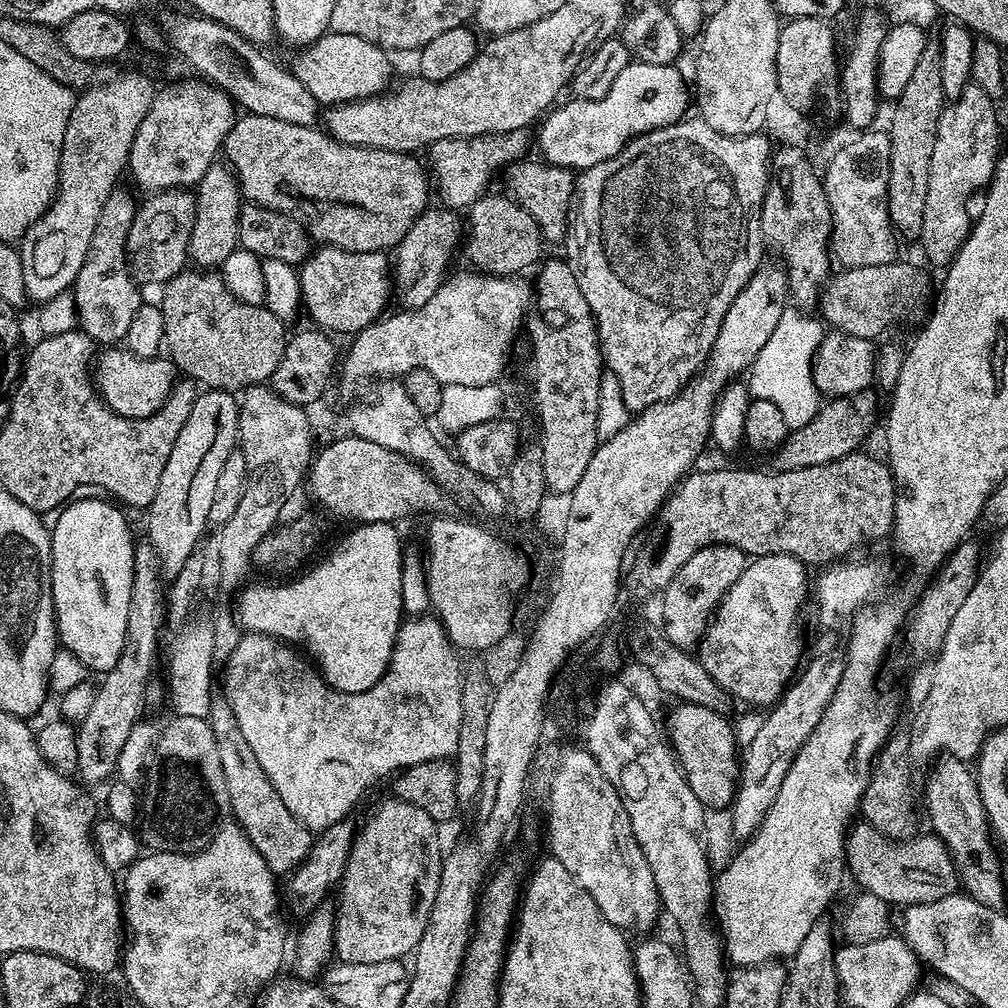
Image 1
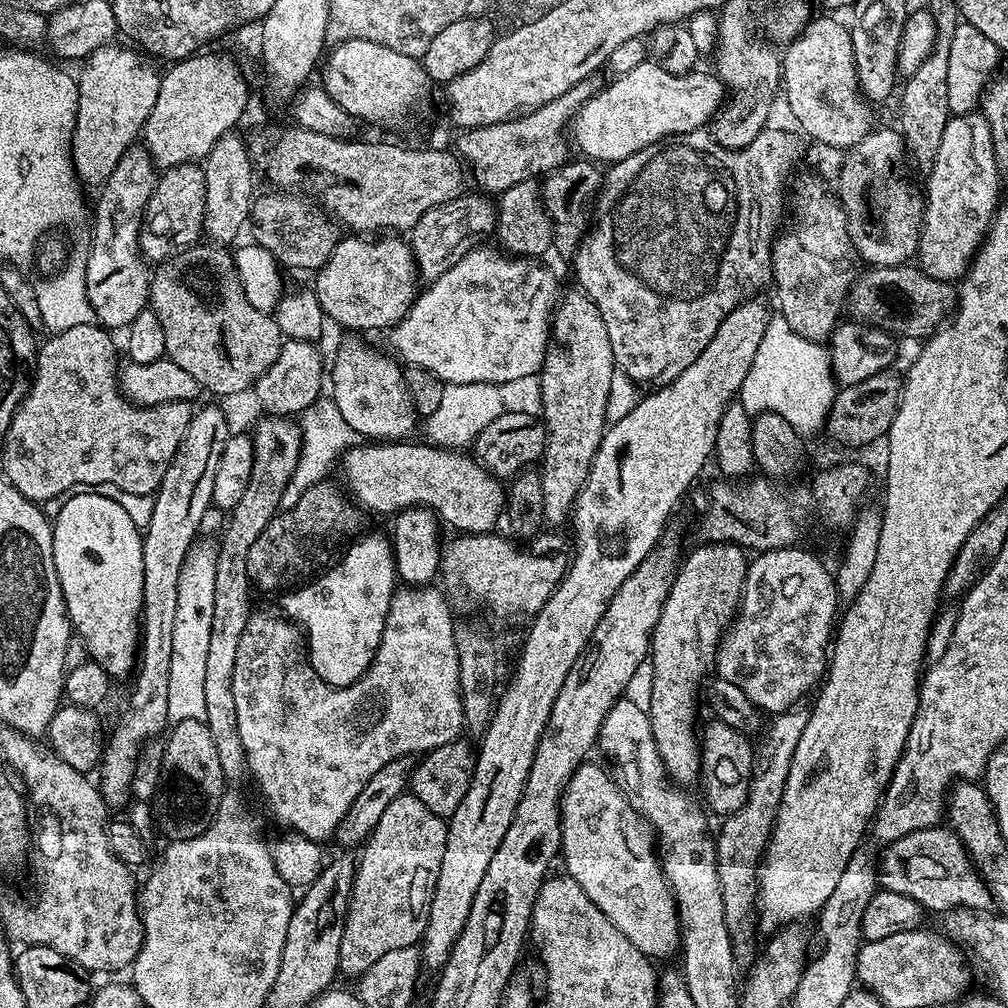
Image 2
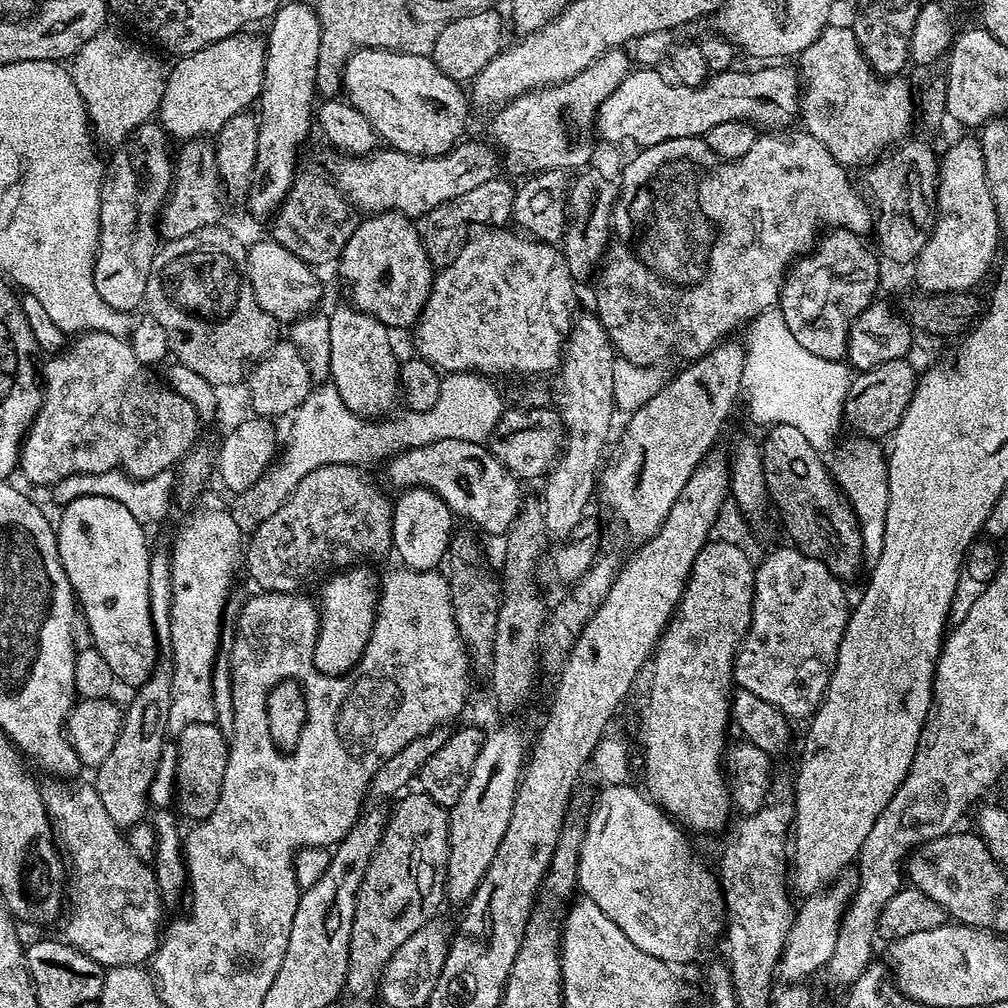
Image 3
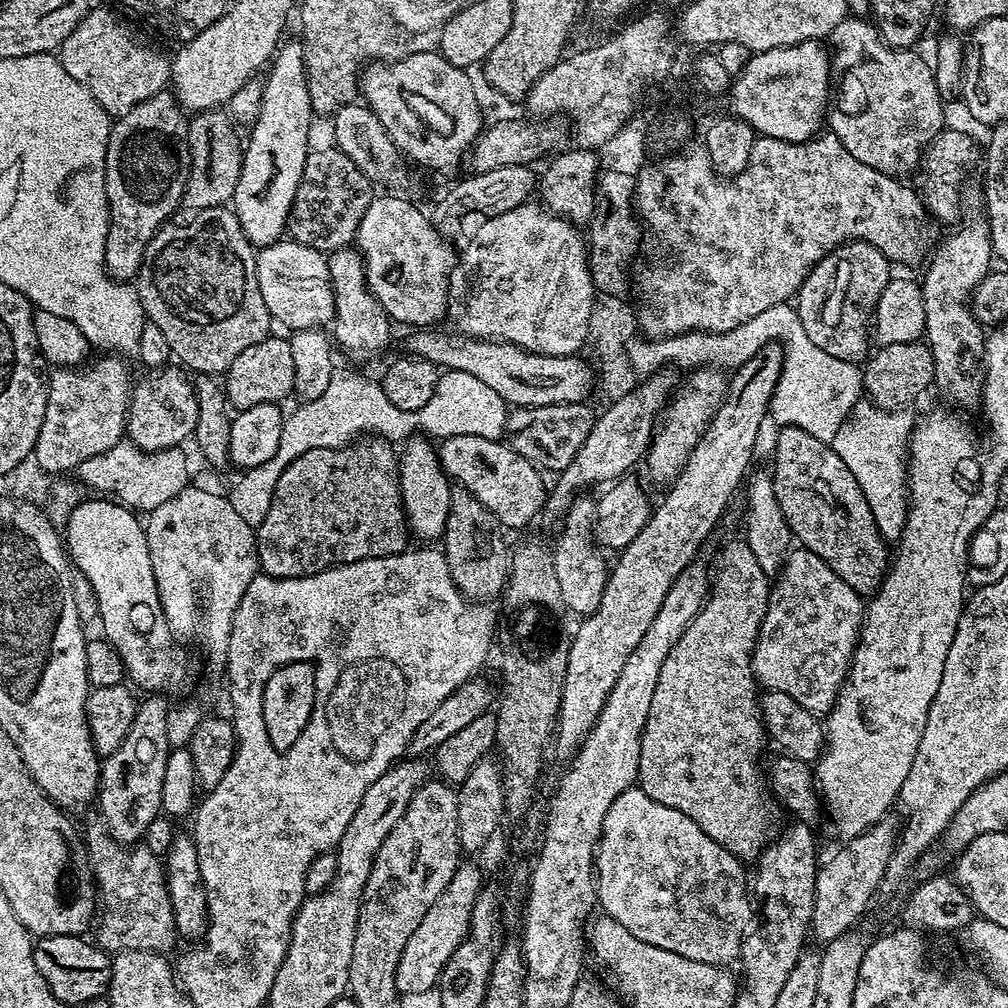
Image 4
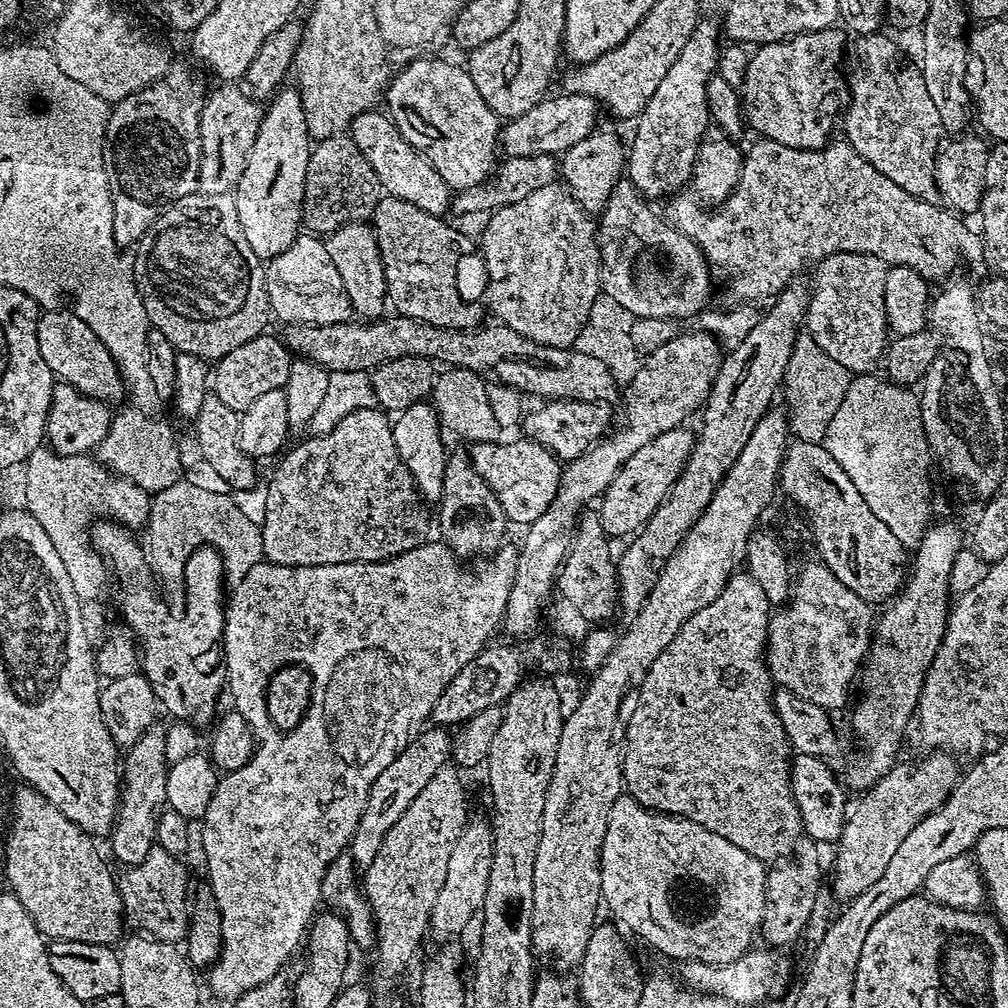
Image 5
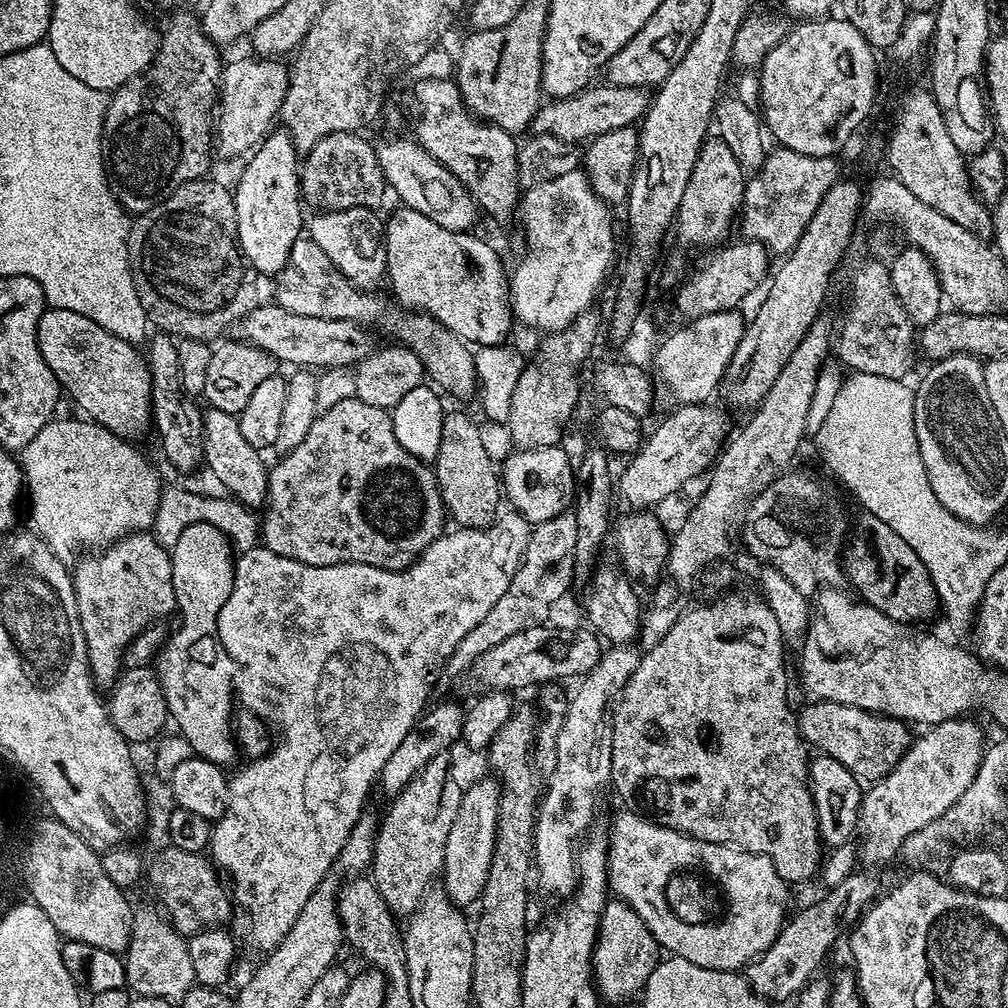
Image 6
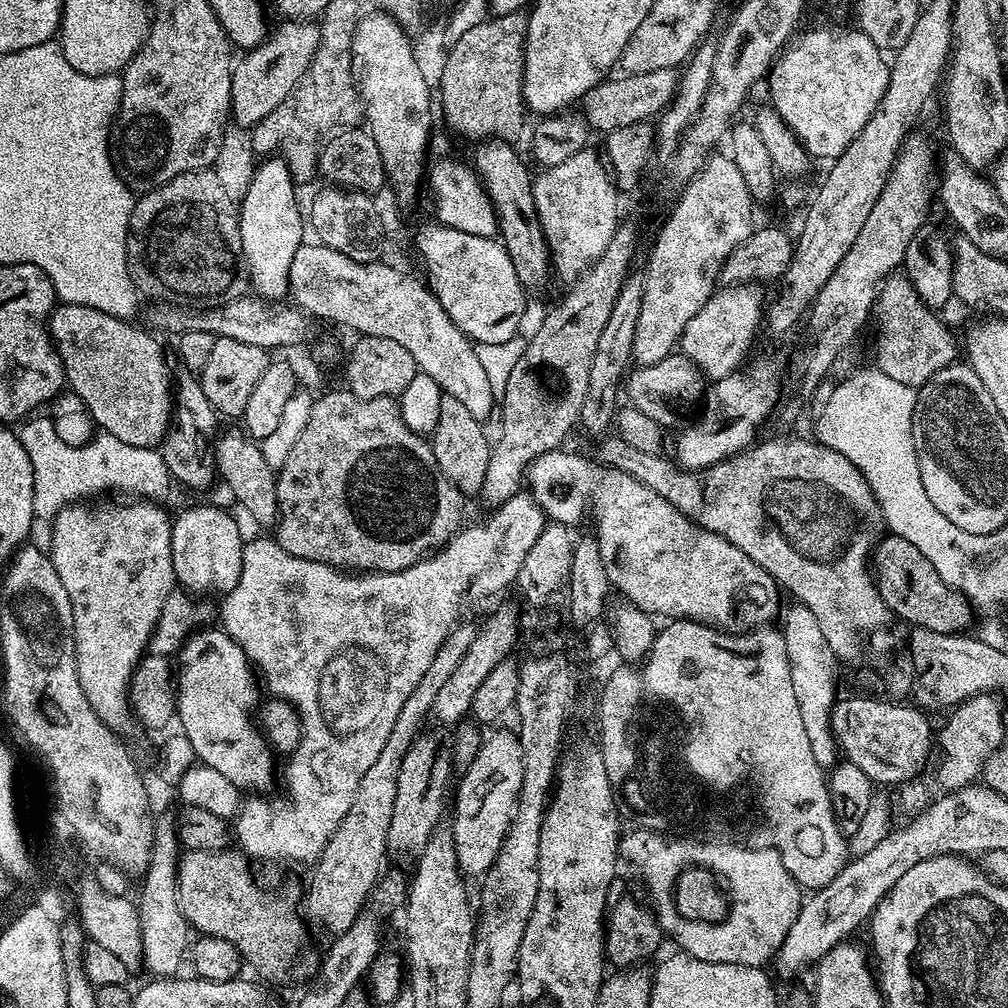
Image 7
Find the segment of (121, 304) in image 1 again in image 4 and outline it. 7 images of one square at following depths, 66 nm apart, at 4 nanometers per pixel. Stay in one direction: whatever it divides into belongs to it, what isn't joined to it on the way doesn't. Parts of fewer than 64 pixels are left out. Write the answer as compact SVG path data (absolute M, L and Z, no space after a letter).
M165 90L154 94L152 98L146 98L146 102L135 104L129 112L115 117L112 129L110 130L110 138L106 146L106 162L104 163L104 185L106 186L106 194L108 195L108 233L106 234L106 258L104 263L111 275L121 282L128 282L133 279L140 271L140 263L144 261L144 251L150 242L150 238L154 238L154 234L169 219L168 216L177 207L181 207L184 199L184 191L186 190L186 182L188 181L188 171L192 165L192 159L188 153L188 122L189 117L186 115L185 109L180 107L179 100L171 91Z

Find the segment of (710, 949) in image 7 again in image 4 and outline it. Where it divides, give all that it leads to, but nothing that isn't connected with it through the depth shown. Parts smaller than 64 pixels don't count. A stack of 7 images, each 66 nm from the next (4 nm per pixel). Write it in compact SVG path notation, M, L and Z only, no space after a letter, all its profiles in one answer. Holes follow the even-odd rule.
M633 786L606 810L596 850L596 898L603 915L626 926L634 938L694 962L728 966L740 954L742 931L736 920L750 908L743 866L741 857L706 835L682 810L670 810ZM672 884L680 884L680 892L672 892Z

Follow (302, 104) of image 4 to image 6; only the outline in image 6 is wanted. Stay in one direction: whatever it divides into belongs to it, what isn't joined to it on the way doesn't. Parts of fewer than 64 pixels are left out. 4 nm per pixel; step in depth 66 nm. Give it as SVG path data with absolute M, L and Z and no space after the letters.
M284 130L276 131L269 131L247 157L248 165L234 187L240 248L257 273L264 275L265 272L269 278L275 277L286 266L290 250L301 239L306 224L306 215L300 209L302 160L291 135Z

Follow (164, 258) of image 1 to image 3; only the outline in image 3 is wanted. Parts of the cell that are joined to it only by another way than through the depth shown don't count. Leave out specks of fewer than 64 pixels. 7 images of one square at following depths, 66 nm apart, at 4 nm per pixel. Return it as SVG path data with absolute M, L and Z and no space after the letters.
M197 138L183 143L174 160L172 191L169 192L158 217L158 232L165 241L177 240L200 228L215 225L220 216L220 199L226 193L220 183L215 147L207 139Z

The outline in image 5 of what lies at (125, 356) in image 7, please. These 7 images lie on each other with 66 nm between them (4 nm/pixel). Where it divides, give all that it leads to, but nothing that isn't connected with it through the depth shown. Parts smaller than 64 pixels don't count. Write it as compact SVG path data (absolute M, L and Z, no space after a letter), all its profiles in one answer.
M41 311L39 320L36 321L36 333L38 334L38 354L42 354L46 366L50 366L53 377L61 384L74 386L82 394L86 394L95 400L113 402L112 400L123 401L126 396L126 385L123 377L120 376L120 367L116 359L112 357L110 350L78 318L78 314L69 312Z

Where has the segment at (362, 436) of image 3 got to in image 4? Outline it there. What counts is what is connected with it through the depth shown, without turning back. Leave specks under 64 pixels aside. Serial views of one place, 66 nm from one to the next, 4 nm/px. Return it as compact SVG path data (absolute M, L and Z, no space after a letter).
M333 371L330 386L326 386L320 397L303 401L296 407L300 408L287 413L282 426L282 439L278 441L274 458L270 458L270 462L262 462L262 466L247 469L241 475L244 477L232 489L227 489L227 498L236 513L252 529L259 528L262 518L266 518L282 470L286 470L286 466L290 466L290 462L294 462L302 454L315 448L343 448L344 445L353 443L361 434L375 434L389 442L404 442L413 434L428 433L424 415L420 412L398 410L398 406L394 406L394 402L386 398L383 383L376 381L375 384L356 372Z

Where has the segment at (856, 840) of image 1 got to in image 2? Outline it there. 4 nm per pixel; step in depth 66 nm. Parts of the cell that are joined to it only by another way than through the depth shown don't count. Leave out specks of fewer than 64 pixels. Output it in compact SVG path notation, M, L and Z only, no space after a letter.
M937 826L926 830L914 830L894 843L887 845L884 852L878 856L878 882L888 892L905 894L914 898L920 906L927 911L934 910L938 914L944 914L951 909L966 908L976 911L989 911L993 907L992 895L988 886L972 865L972 859L968 857L968 851L964 844L956 837L955 832L948 826Z

